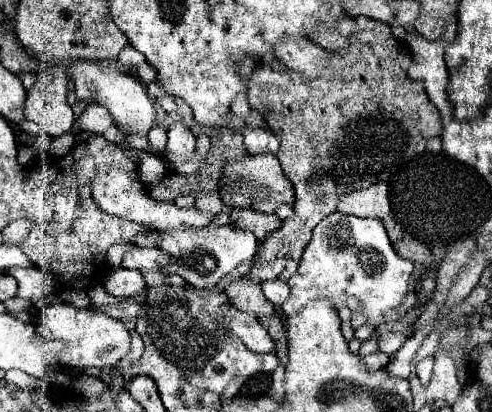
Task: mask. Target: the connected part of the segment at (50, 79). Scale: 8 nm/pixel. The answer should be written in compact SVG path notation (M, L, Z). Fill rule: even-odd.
M47 67L25 101L25 119L33 121L43 135L69 133L75 117L67 103L67 75L61 67Z

